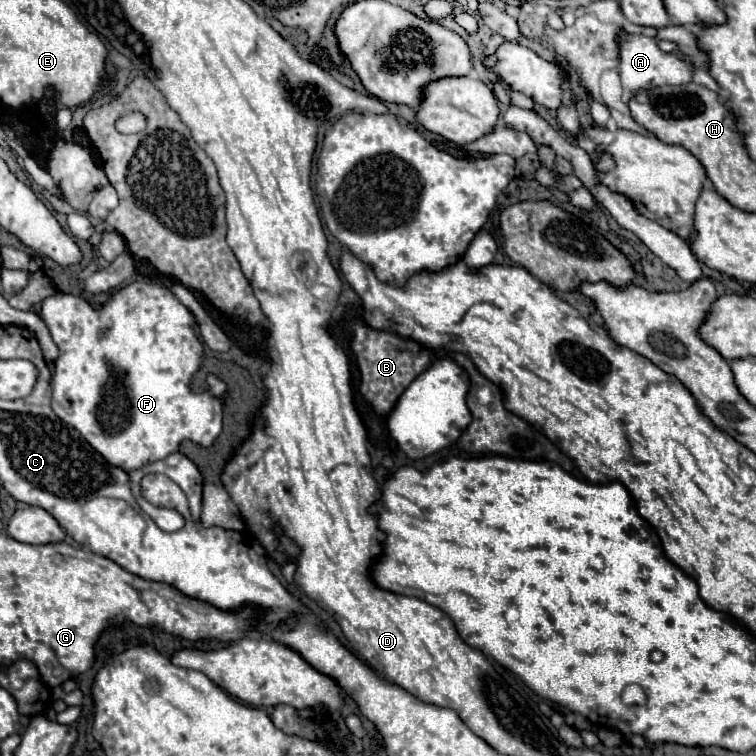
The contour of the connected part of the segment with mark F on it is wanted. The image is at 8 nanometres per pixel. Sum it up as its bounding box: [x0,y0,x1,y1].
[40,281,226,471]

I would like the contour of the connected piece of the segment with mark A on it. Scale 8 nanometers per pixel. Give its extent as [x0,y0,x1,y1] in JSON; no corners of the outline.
[620,33,692,103]

